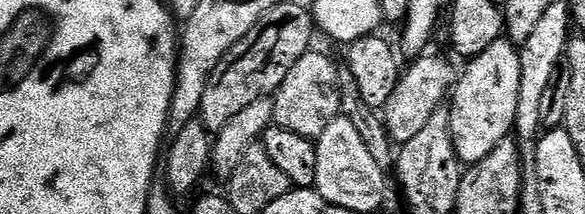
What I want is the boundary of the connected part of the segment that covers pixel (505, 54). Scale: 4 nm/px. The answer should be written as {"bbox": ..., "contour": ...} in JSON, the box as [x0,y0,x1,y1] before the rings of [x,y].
{"bbox":[447,37,520,165],"contour":[[[501,37],[490,45],[482,53],[471,56],[467,60],[468,68],[464,72],[459,72],[454,86],[450,91],[450,103],[452,107],[447,108],[450,117],[450,129],[452,130],[452,140],[454,149],[458,153],[461,164],[471,165],[482,161],[498,141],[509,138],[516,121],[516,106],[518,105],[518,85],[520,84],[520,53],[515,42]]]}

